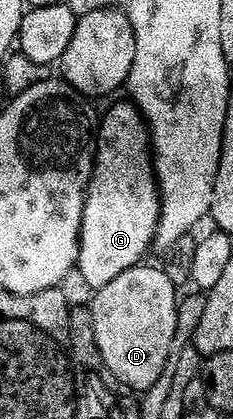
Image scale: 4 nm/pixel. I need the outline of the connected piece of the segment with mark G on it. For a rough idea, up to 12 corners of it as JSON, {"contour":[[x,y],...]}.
{"contour":[[132,102],[100,117],[76,271],[90,290],[154,247],[161,191]]}

